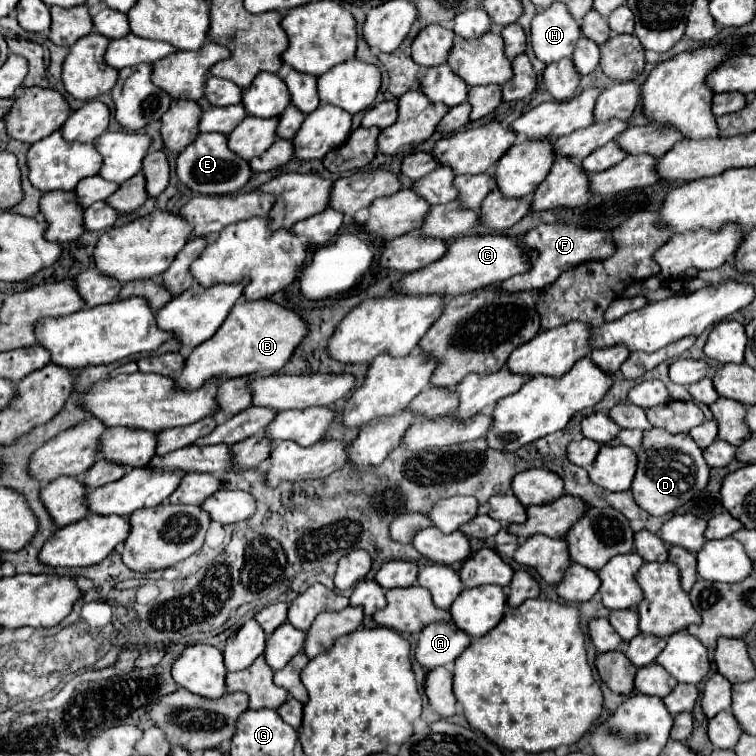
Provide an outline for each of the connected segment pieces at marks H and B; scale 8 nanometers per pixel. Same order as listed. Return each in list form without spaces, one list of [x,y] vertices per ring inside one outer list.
[[[553,3],[531,21],[531,47],[535,57],[543,63],[571,57],[579,35],[579,23],[569,15],[563,3]]]
[[[239,299],[217,333],[205,343],[197,345],[185,359],[185,367],[177,377],[177,385],[183,389],[197,389],[211,377],[273,375],[285,363],[289,363],[295,349],[307,339],[307,335],[309,323],[293,309],[271,299]]]

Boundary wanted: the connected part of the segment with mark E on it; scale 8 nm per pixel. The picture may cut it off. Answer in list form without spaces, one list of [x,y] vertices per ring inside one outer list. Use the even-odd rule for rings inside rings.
[[[199,133],[197,139],[179,153],[175,171],[183,185],[203,195],[235,193],[249,181],[251,175],[249,163],[237,159],[237,155],[233,155],[233,151],[227,149],[227,137],[221,133]]]

